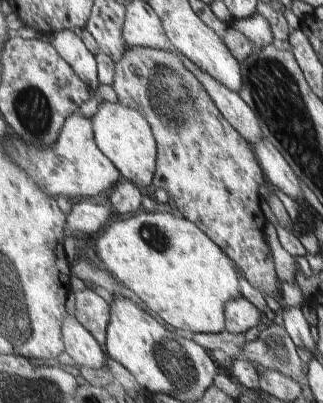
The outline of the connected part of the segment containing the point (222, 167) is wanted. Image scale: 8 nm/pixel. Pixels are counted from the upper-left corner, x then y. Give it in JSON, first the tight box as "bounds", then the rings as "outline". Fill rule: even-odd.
{"bounds":[113,47,281,303],"outline":[[[130,47],[126,56],[116,63],[113,90],[124,106],[138,110],[150,122],[157,139],[159,157],[153,185],[162,188],[179,212],[207,234],[223,252],[237,264],[240,273],[260,294],[281,303],[280,282],[272,260],[272,248],[264,232],[270,220],[269,212],[260,194],[262,186],[269,185],[252,143],[222,114],[214,98],[202,86],[196,74],[186,66],[178,51],[152,47]]]}

